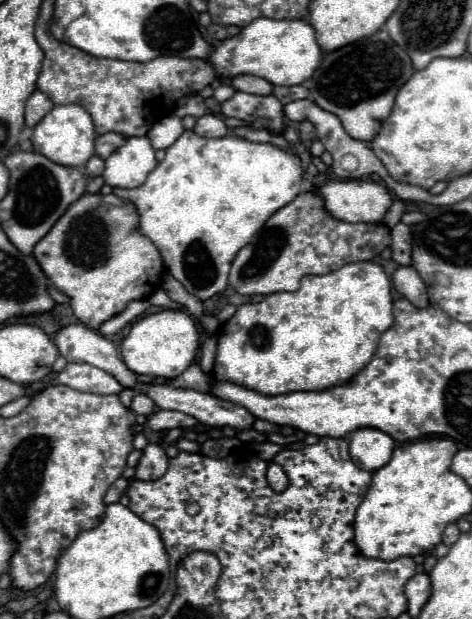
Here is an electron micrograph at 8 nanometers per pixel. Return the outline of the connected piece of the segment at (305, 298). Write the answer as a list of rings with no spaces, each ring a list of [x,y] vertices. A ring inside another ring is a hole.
[[[356,262],[356,264],[346,264],[330,274],[324,274],[324,276],[304,276],[302,282],[300,282],[300,288],[296,292],[276,292],[276,294],[270,294],[266,296],[262,302],[254,304],[254,302],[248,302],[248,304],[242,304],[236,314],[222,326],[220,334],[218,334],[218,352],[216,352],[216,362],[214,362],[214,378],[216,380],[230,380],[234,384],[244,384],[246,388],[250,390],[256,390],[260,394],[268,394],[268,396],[278,396],[278,394],[290,394],[290,392],[300,392],[300,390],[306,390],[306,392],[320,392],[320,390],[328,390],[328,388],[334,388],[338,384],[344,384],[348,380],[352,380],[370,360],[372,360],[372,354],[378,346],[378,338],[380,334],[392,326],[394,318],[392,318],[392,294],[390,294],[392,286],[390,286],[390,280],[388,276],[384,274],[382,266],[374,264],[374,262]]]

